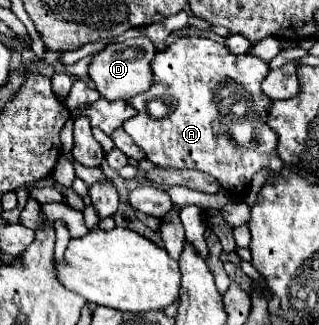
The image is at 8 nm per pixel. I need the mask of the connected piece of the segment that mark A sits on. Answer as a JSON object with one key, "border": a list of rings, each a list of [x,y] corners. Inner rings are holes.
{"border":[[[182,37],[166,51],[158,51],[154,55],[152,87],[132,97],[130,105],[136,107],[138,115],[124,121],[124,131],[134,139],[134,143],[142,149],[142,153],[154,153],[152,161],[156,165],[204,171],[216,181],[220,181],[222,189],[226,191],[234,189],[236,195],[246,195],[254,173],[262,169],[280,171],[284,167],[282,159],[276,153],[278,137],[266,123],[270,97],[260,87],[266,73],[268,63],[262,61],[260,57],[230,55],[226,47],[216,41]],[[156,105],[162,105],[164,113],[154,113]]]}

